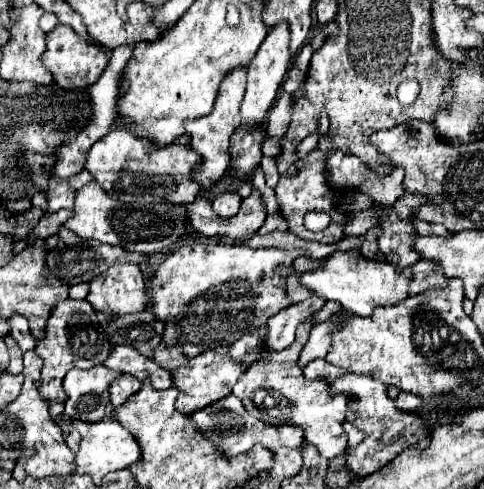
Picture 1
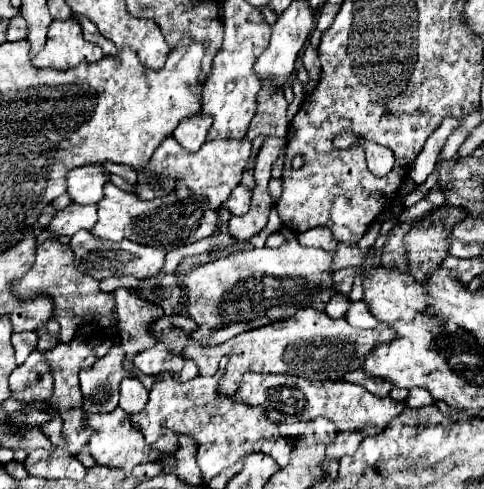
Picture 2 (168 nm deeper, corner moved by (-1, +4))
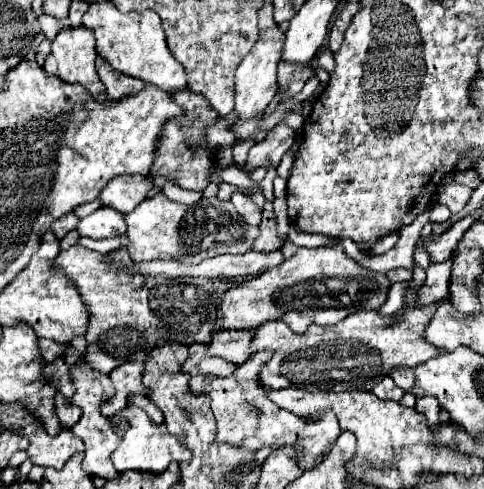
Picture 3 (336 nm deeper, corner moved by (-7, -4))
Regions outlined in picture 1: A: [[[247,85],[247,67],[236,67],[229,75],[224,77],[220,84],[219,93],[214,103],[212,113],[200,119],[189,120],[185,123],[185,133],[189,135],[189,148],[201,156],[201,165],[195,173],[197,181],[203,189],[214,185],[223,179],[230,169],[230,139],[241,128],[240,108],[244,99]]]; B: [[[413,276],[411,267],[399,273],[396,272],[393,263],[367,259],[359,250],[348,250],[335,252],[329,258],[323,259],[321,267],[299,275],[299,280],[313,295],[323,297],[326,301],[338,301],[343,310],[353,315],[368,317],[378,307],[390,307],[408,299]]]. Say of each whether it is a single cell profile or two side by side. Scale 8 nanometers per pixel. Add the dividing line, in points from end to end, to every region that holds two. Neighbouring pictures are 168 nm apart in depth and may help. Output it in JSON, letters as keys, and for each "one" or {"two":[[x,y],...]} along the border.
{"A":"one","B":"one"}

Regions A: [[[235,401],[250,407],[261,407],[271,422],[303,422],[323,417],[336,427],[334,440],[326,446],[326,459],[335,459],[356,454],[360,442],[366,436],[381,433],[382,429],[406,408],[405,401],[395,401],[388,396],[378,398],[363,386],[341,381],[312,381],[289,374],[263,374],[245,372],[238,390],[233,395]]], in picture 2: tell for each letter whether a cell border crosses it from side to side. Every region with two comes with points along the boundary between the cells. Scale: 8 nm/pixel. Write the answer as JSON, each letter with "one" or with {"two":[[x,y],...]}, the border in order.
{"A":"one"}

